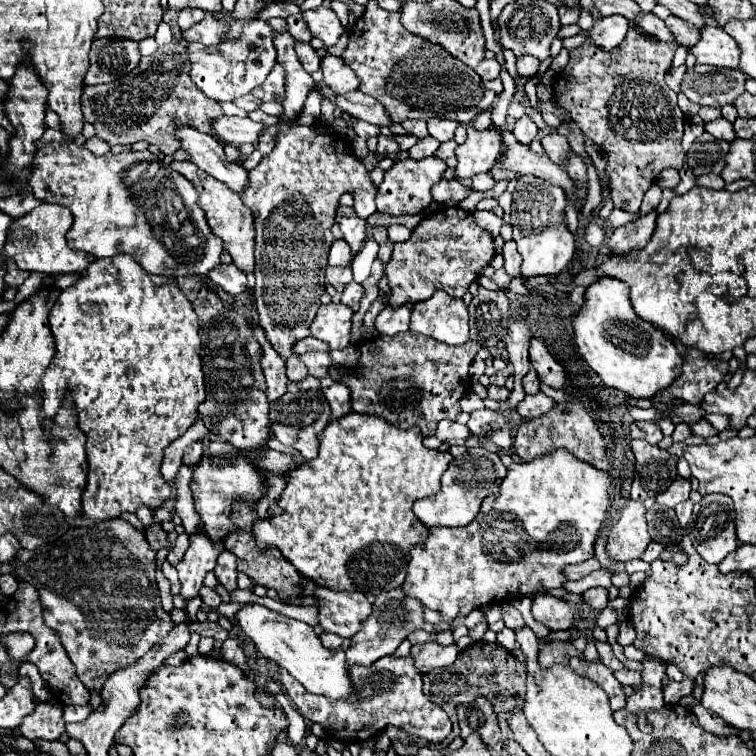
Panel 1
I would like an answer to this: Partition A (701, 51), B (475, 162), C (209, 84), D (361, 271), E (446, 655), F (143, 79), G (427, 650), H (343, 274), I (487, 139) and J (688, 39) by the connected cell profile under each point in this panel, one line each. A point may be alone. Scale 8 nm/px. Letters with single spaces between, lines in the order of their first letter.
A
B I
C
D
E G
F
H
J

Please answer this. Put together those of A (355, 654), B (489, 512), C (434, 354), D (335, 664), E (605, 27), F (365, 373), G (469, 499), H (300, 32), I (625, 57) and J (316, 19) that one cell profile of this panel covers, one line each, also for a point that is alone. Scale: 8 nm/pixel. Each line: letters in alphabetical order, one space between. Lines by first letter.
A
B
C F
D
E
G
H
I
J

